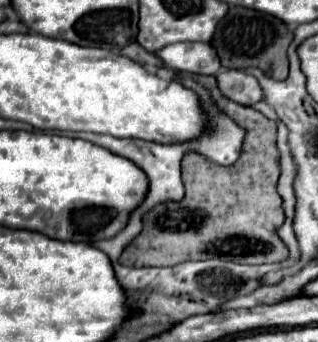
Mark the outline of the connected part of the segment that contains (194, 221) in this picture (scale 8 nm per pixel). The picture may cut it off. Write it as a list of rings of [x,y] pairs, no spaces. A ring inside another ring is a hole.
[[[189,77],[205,85],[211,91],[215,107],[229,115],[241,129],[245,129],[241,155],[231,167],[221,167],[199,153],[187,153],[181,161],[185,197],[181,201],[165,201],[155,205],[143,217],[141,233],[125,247],[119,263],[125,267],[165,267],[183,263],[187,259],[209,257],[247,265],[283,261],[287,257],[287,249],[277,237],[277,229],[283,225],[285,217],[281,209],[281,197],[277,197],[275,191],[279,173],[275,121],[267,119],[253,107],[225,101],[225,97],[217,93],[215,77]]]

